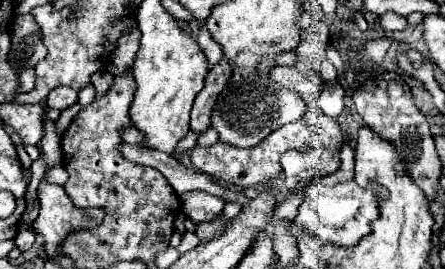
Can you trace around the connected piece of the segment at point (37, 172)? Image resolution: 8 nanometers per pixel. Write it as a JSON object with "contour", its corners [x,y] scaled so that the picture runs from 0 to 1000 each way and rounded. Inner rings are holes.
{"contour":[[[92,520],[83,532],[81,546],[88,558],[90,584],[70,613],[70,669],[65,673],[65,714],[61,714],[61,773],[70,773],[70,758],[74,758],[74,729],[79,729],[79,706],[83,706],[92,665],[101,651],[101,591],[92,554]]]}

